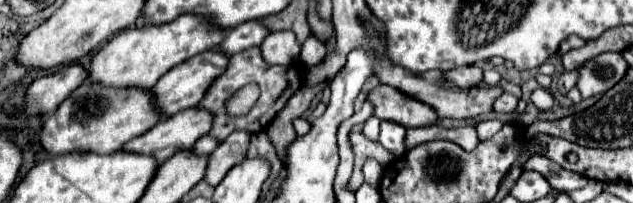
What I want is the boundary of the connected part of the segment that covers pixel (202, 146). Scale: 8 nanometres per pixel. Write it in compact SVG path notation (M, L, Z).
M209 135L201 137L195 141L195 145L191 147L191 151L197 155L197 157L203 157L203 155L209 155L213 149L217 147L217 141L213 141Z

